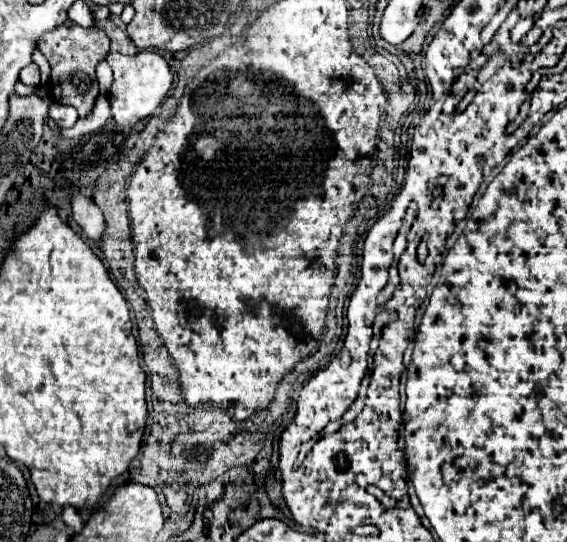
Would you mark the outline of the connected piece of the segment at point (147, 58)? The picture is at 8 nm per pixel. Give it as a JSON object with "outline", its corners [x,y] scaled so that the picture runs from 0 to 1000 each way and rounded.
{"outline":[[[245,94],[235,105],[213,98],[192,98],[189,116],[199,127],[199,157],[192,164],[196,212],[206,223],[206,231],[235,234],[242,223],[263,216],[284,194],[287,179],[302,164],[305,135],[295,113],[273,94]]]}

